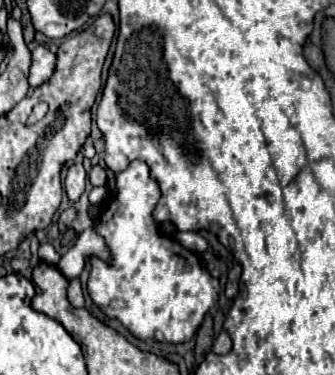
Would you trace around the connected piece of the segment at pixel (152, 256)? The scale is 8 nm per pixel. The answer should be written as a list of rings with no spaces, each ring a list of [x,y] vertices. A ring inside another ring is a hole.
[[[132,161],[126,171],[116,175],[116,199],[106,207],[102,219],[96,223],[98,233],[106,239],[112,251],[112,265],[90,259],[90,279],[88,293],[92,301],[108,315],[116,317],[132,335],[140,339],[160,339],[164,343],[180,343],[188,341],[204,321],[204,315],[218,301],[221,287],[218,279],[214,279],[198,261],[194,253],[176,251],[176,241],[164,239],[158,235],[156,221],[152,219],[152,209],[160,199],[160,189],[154,179],[148,175],[148,165],[144,161]]]

